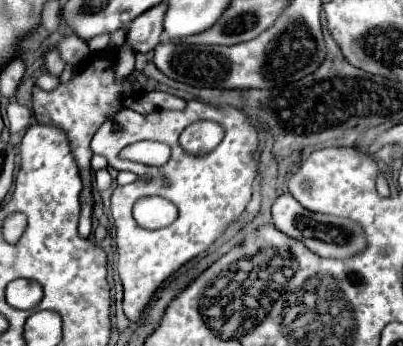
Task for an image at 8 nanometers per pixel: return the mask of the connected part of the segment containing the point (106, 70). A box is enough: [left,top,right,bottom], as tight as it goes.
[33,52,133,238]

